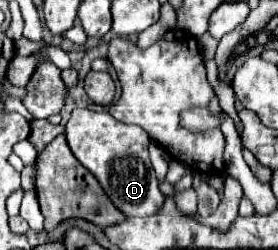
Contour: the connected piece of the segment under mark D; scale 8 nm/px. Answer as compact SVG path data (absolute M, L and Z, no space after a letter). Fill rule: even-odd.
M75 108L71 112L71 118L67 122L67 142L71 152L75 154L75 158L99 180L99 184L103 186L105 194L111 198L111 202L125 214L125 216L153 216L155 212L159 212L159 208L163 206L165 196L161 194L159 186L157 186L157 178L155 178L155 170L151 166L149 160L149 134L139 128L139 126L127 126L119 120L115 120L109 112L93 112L93 110L81 110Z

